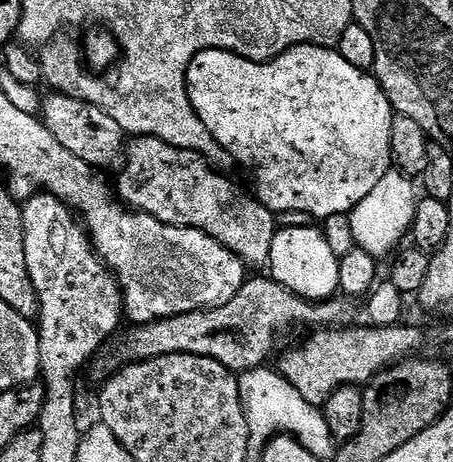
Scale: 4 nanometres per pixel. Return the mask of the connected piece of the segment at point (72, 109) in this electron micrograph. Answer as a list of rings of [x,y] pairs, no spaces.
[[[49,94],[43,100],[43,119],[47,130],[55,134],[55,139],[66,150],[71,150],[75,158],[83,158],[95,170],[105,170],[122,159],[127,147],[127,133],[121,129],[119,122],[111,118],[111,114],[103,114],[95,106],[79,102],[77,98],[60,94]]]

